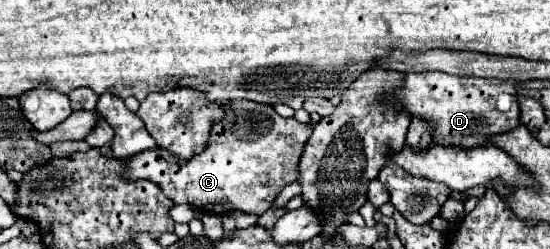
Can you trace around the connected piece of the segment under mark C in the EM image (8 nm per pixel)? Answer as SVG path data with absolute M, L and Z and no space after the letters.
M232 100L226 106L226 116L212 124L212 132L206 142L206 148L198 156L194 156L186 164L178 164L178 158L174 154L162 148L152 148L146 152L138 152L138 156L130 156L128 160L122 160L124 164L122 176L126 180L150 180L158 184L174 204L190 204L200 212L226 214L230 210L240 210L260 216L272 206L272 202L286 184L298 180L300 156L304 152L310 134L312 134L310 126L300 124L294 118L282 118L268 104L256 104L250 100Z

